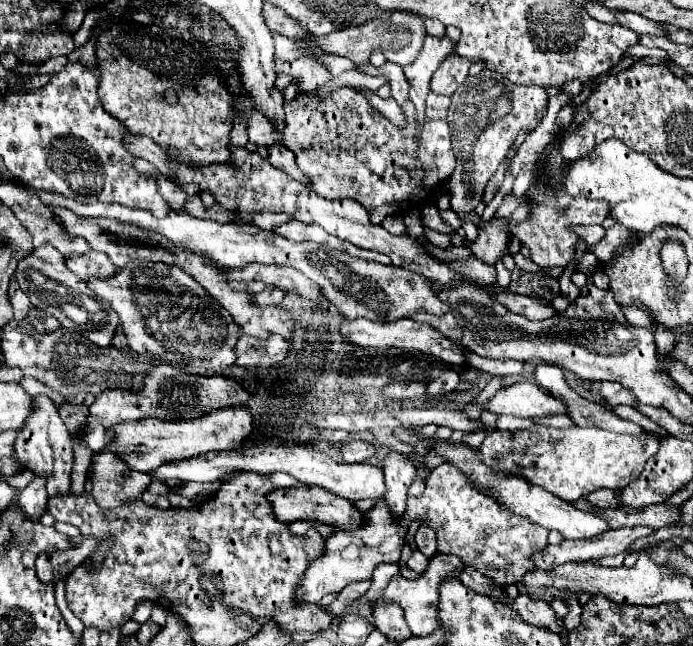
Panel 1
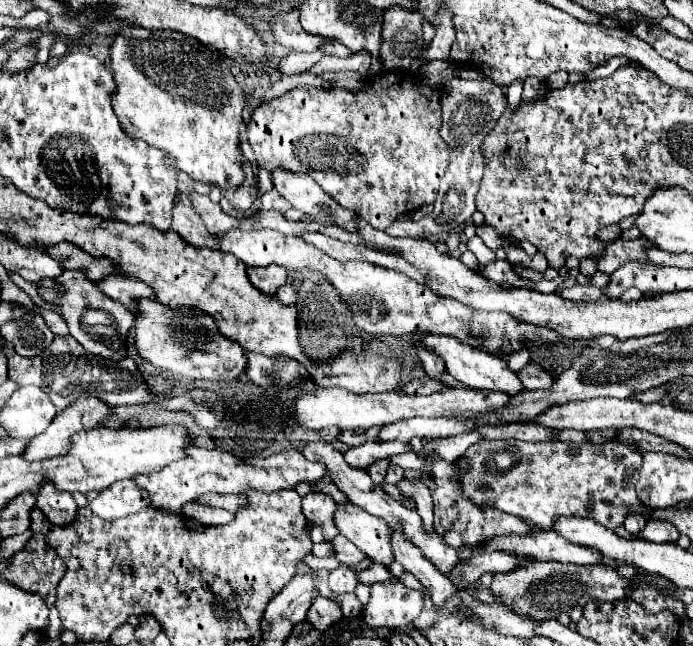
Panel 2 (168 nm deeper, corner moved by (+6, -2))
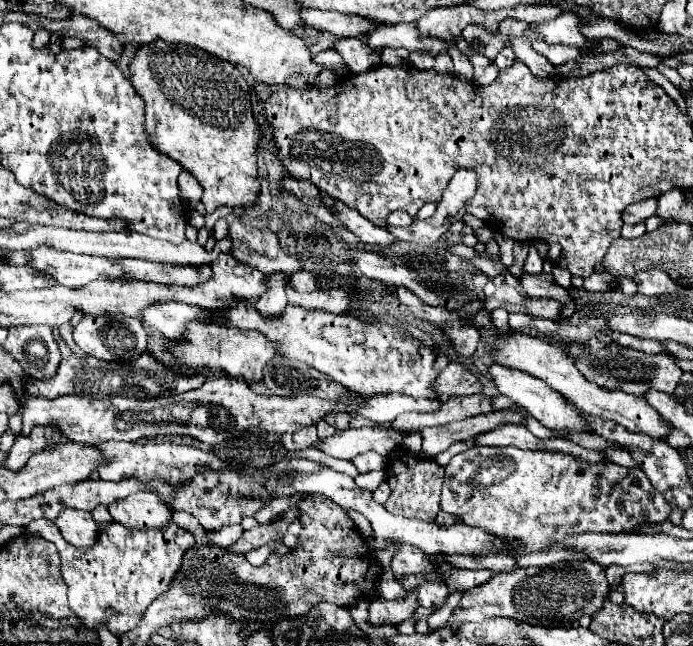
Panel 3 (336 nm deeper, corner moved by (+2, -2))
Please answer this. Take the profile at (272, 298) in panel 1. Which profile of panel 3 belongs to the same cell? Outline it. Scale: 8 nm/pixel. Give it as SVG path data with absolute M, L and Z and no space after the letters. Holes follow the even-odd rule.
M299 271L299 273L291 275L289 281L291 281L293 289L297 289L297 291L315 291L319 287L317 279L309 271Z

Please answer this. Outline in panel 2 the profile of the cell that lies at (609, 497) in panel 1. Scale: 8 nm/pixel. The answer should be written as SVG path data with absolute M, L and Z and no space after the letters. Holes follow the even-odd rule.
M631 511L631 513L627 513L623 527L625 527L629 533L639 533L639 531L643 529L643 525L645 525L645 523L647 523L647 521L645 521L645 519L643 519L639 513Z

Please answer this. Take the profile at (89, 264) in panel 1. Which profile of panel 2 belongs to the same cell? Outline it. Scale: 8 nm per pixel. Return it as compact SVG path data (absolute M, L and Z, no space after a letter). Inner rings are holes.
M109 273L107 279L101 279L95 285L97 285L97 289L101 289L101 293L111 297L113 301L121 301L133 313L135 313L135 299L153 295L147 285L143 285L141 281L123 277L121 273Z

